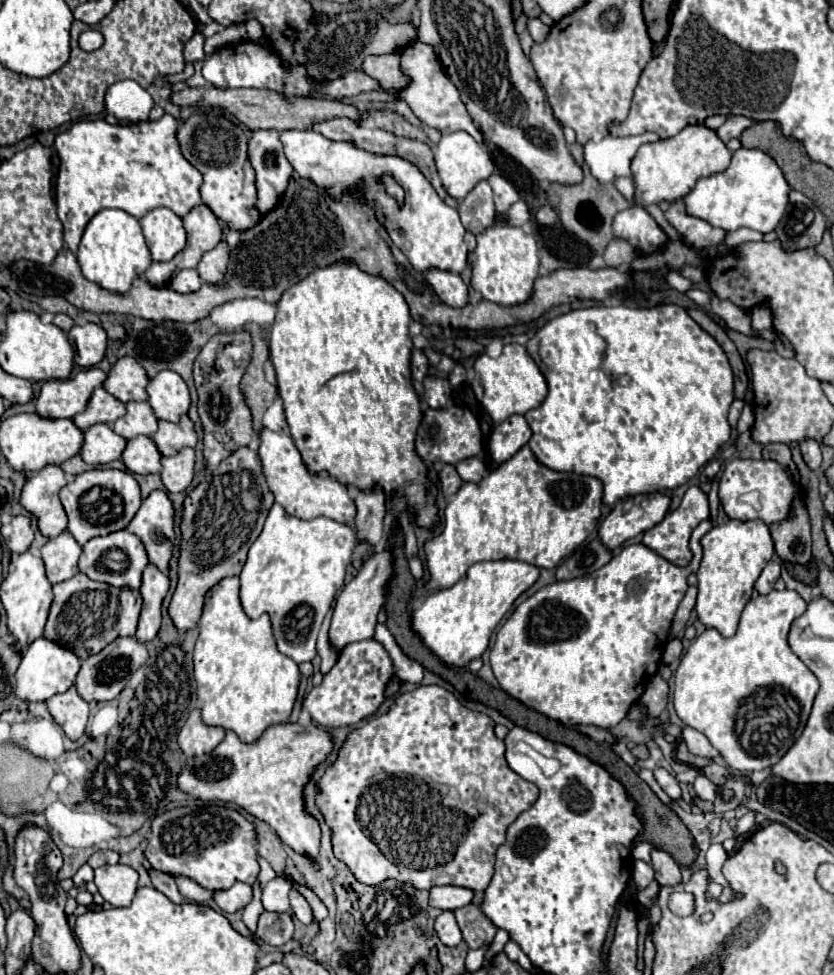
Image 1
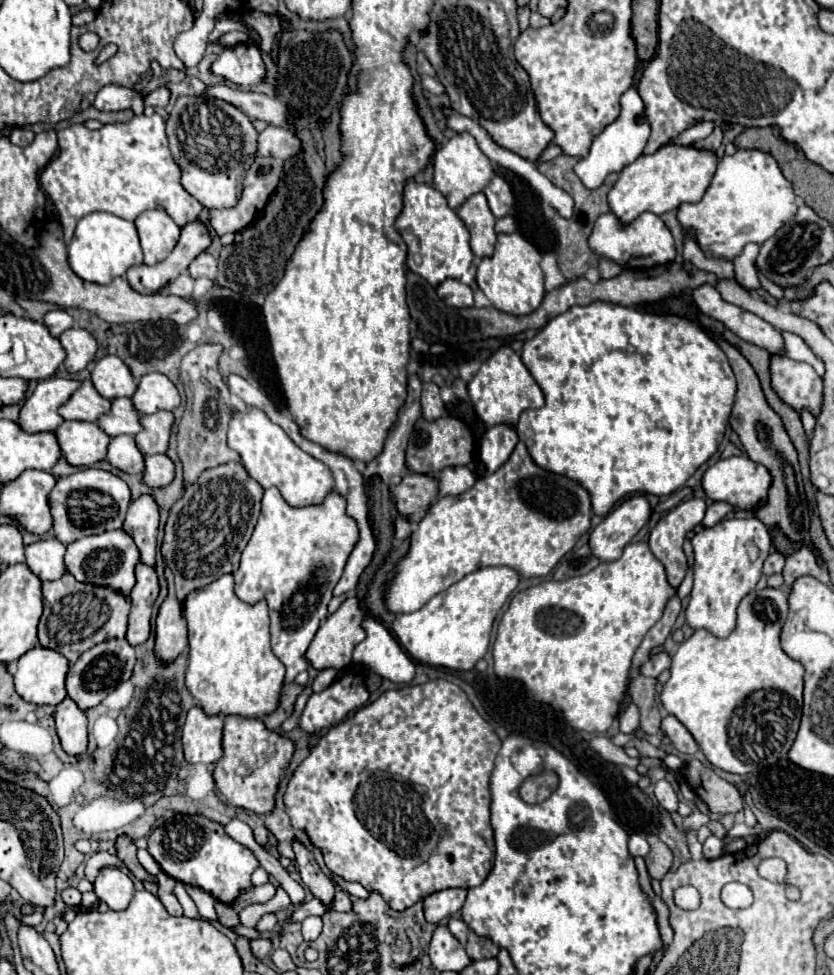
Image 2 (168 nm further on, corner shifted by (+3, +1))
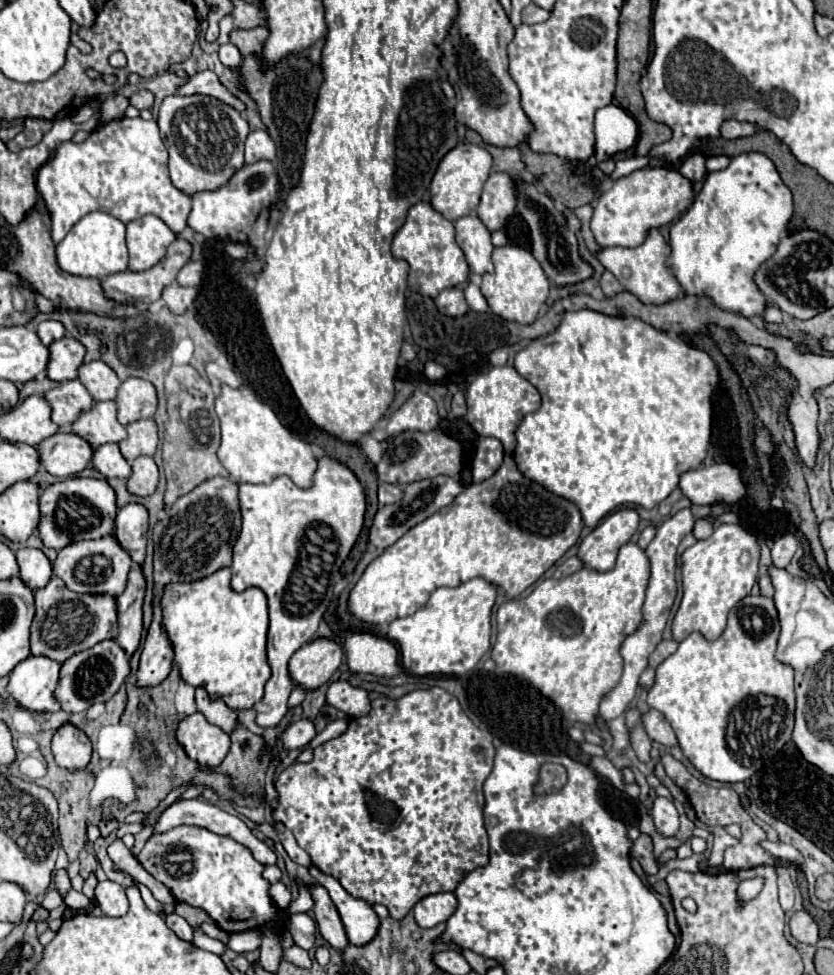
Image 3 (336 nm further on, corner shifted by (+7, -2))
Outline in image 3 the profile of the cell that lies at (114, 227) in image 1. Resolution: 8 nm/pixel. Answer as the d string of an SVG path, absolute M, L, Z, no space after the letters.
M93 211L85 215L57 245L57 261L63 271L79 277L105 279L109 275L125 271L129 267L129 251L125 245L125 223L103 211Z

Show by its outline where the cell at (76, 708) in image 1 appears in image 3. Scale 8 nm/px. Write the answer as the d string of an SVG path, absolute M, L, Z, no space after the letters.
M63 723L53 735L53 755L59 767L69 771L83 769L91 759L91 741L73 723Z

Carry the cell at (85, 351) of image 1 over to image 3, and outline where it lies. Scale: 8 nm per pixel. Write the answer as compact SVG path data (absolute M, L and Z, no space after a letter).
M63 337L49 345L51 359L47 365L47 375L53 381L77 379L77 369L83 365L85 347L73 337Z

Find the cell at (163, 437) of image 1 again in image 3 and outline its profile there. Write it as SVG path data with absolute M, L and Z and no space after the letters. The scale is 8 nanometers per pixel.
M141 419L127 425L127 439L119 443L127 461L135 461L141 455L155 455L159 445L159 427L155 419Z

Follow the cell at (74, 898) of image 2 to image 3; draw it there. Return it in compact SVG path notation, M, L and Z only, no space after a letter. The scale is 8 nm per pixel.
M65 869L55 873L53 883L55 883L55 889L59 891L59 895L61 895L61 897L65 897L65 895L69 893L69 889L71 889L71 881L69 881L69 877L67 877L67 871L65 871Z

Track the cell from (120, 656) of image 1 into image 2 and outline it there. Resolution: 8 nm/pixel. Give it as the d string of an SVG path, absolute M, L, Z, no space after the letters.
M105 640L93 648L89 648L89 652L83 652L79 656L79 660L69 668L67 674L67 696L81 708L93 708L97 706L109 692L113 692L121 682L131 678L135 666L135 648L127 642L127 640Z

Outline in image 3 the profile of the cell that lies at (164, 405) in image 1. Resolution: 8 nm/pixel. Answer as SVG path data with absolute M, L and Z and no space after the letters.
M139 377L123 381L115 401L117 401L117 419L121 425L153 417L159 403L153 383Z

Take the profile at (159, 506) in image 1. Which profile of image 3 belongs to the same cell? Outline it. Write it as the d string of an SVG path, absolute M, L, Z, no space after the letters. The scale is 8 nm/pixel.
M129 503L117 511L115 519L115 537L129 551L131 559L139 565L145 561L145 545L147 545L147 529L149 529L149 513L141 503Z

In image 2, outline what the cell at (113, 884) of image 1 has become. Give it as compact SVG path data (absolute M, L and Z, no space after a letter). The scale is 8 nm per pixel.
M103 868L95 880L95 894L111 910L125 910L133 898L133 882L119 868Z

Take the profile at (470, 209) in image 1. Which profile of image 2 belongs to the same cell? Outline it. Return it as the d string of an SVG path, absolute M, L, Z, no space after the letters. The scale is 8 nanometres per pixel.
M479 192L479 194L473 194L471 198L467 198L463 202L463 206L457 210L457 214L471 234L471 248L473 248L475 256L479 256L479 258L491 256L497 234L493 230L495 216L489 210L485 194Z

